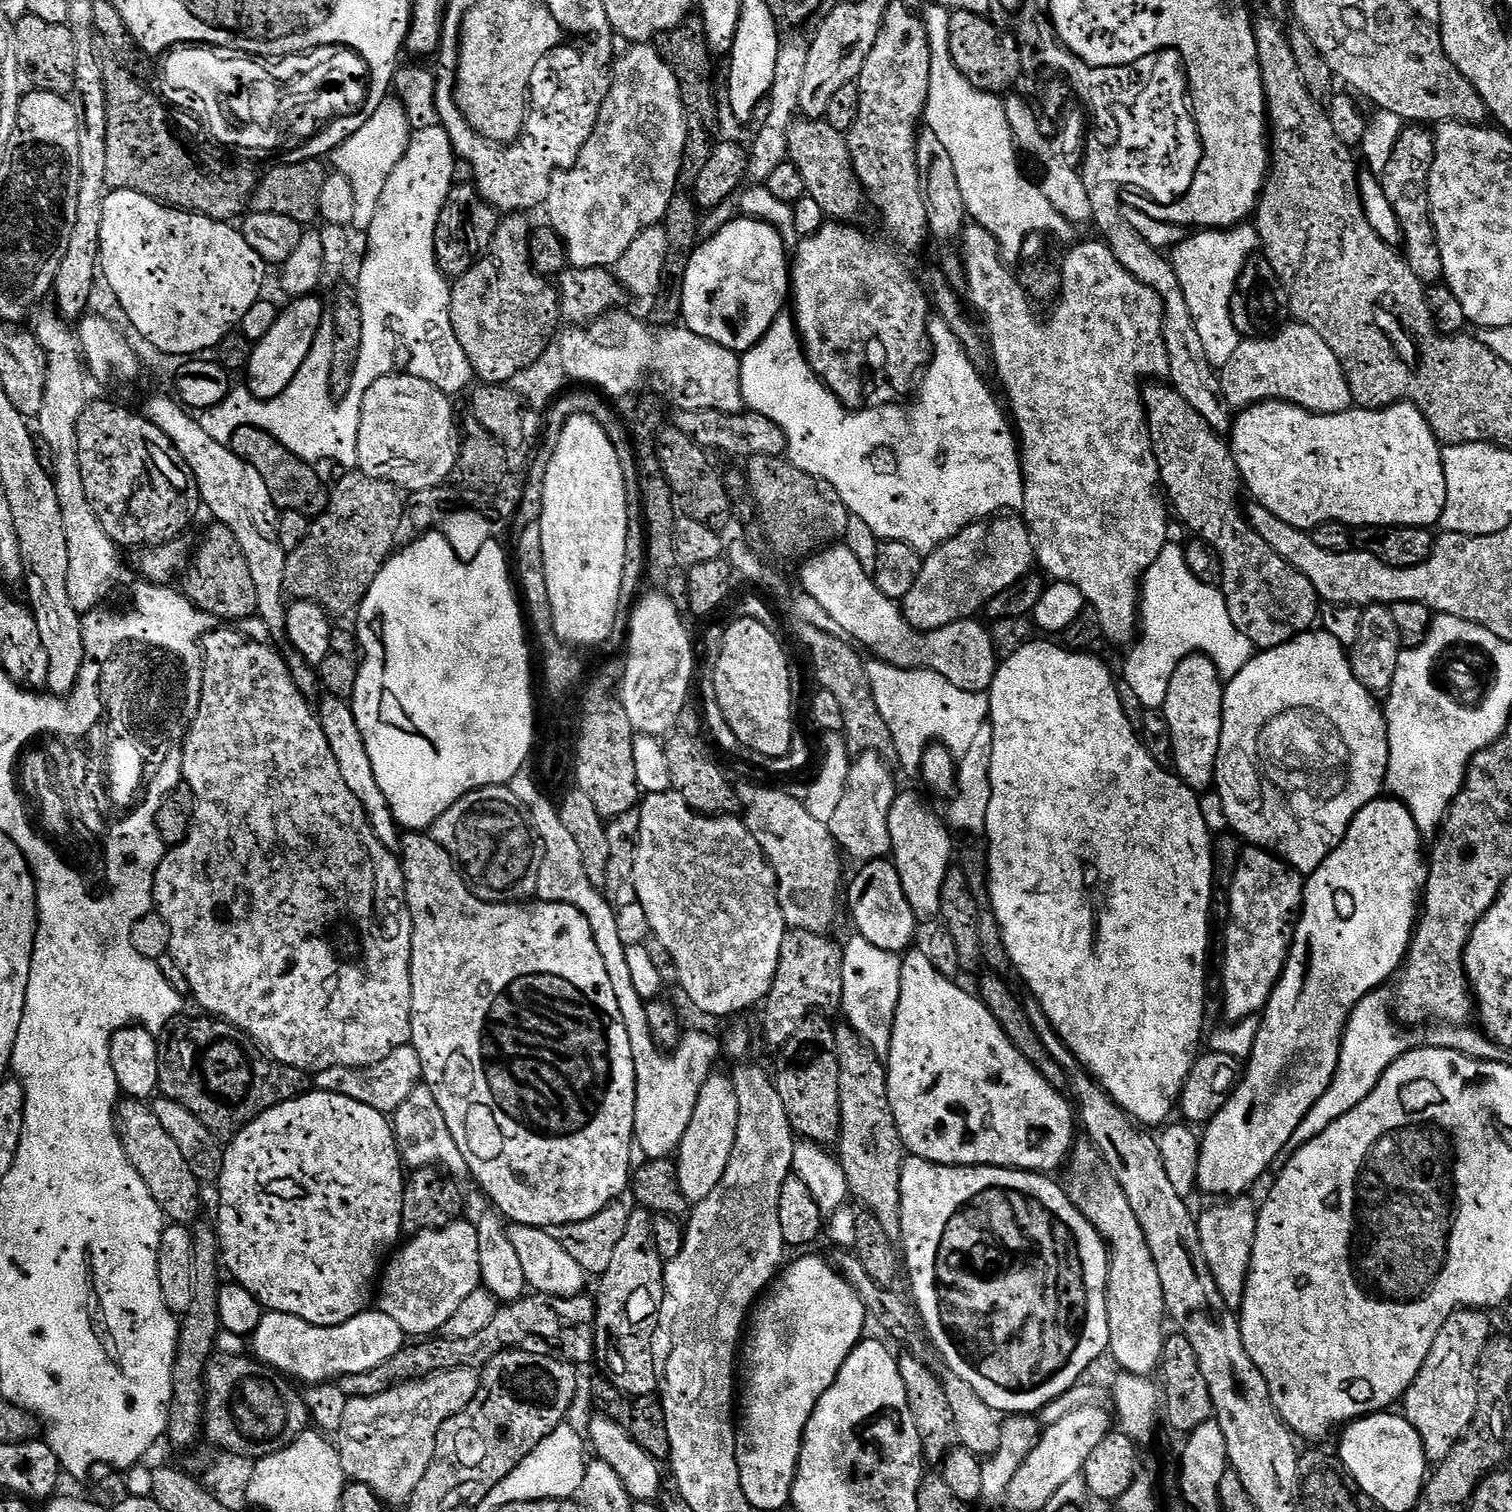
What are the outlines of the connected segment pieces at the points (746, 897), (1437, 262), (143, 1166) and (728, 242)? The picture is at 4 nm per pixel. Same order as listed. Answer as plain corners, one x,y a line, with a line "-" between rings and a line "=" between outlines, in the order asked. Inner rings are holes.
674,791
650,792
643,797
638,808
640,814
640,837
636,839
636,857
634,858
634,886
638,889
638,899
642,901
642,910
646,910
651,935
670,950
670,957
678,970
679,987
684,987
688,1000
700,1012
708,1016
736,1016
747,1008
752,1008
768,997
774,974
778,970
778,958
782,950
782,938
786,925
779,906
779,890
775,870
772,869
767,855
758,841
750,834
743,819
736,814
705,814
696,812
=
1419,122
1409,123
1402,134
1398,134
1398,142
1394,142
1394,154
1390,154
1390,162
1380,176
1382,190
1386,190
1386,198
1390,198
1390,206
1394,206
1394,214
1398,214
1398,222
1402,226
1402,255
1408,261
1410,270
1414,270
1414,274
1425,286
1439,284
1444,279
1442,250
1438,250
1438,238
1428,197
1435,145
1435,135
1425,125
=
124,1098
118,1104
118,1131
120,1141
126,1150
126,1158
130,1158
130,1166
142,1174
142,1182
146,1182
146,1187
150,1189
150,1194
154,1194
154,1202
158,1202
161,1213
171,1223
191,1226
197,1223
200,1212
200,1188
201,1181
196,1179
194,1170
190,1170
190,1165
186,1158
182,1158
182,1150
178,1150
178,1142
173,1133
168,1133
168,1128
156,1117
156,1112
143,1100
=
755,218
732,219
712,238
703,241
686,266
682,294
683,327
737,354
755,346
768,333
774,318
785,311
790,296
790,252
784,249
784,244
786,240
779,228

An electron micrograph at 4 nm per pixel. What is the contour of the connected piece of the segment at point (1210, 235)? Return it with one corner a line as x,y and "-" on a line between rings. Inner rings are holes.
1245,222
1234,228
1193,231
1171,249
1171,264
1185,292
1210,366
1215,370
1224,368
1240,345
1242,337
1232,321
1232,298
1236,294
1236,283
1240,281
1240,271
1253,259
1255,252
1252,251
1259,248
1260,235
1256,233
1255,223

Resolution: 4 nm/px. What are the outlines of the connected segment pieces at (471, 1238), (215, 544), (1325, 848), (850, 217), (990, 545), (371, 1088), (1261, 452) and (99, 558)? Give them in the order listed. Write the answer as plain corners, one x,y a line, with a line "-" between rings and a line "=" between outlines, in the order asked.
459,1220
452,1223
448,1227
442,1227
434,1231
422,1231
415,1233
409,1240
411,1240
406,1246
401,1245
387,1261
385,1268
383,1269
378,1289
376,1292
376,1308
384,1314
389,1315
394,1322
401,1326
404,1334
410,1338
428,1338
436,1333
439,1333
445,1326
446,1322
450,1320
451,1315
458,1310
458,1305
464,1302
466,1298
470,1296
477,1288
481,1287
481,1259
478,1258
478,1250
480,1249
480,1243
478,1242
478,1234
475,1223
467,1220
=
209,523
208,533
194,548
190,567
183,577
182,591
202,612
209,612
220,622
243,622
256,616
258,593
254,591
254,578
250,575
250,565
246,563
246,554
238,546
238,538
225,524
=
1309,630
1300,636
1295,636
1290,642
1286,642
1277,648
1265,648
1257,651
1250,662
1246,662
1246,666
1242,666
1242,670
1238,670
1238,674
1233,680
1227,681
1224,686
1224,705
1222,706
1222,738
1218,746
1218,762
1216,763
1216,782
1214,791
1222,798
1222,806
1226,806
1226,818
1228,819
1228,827
1240,837
1241,841
1247,842
1249,845
1257,848
1264,848
1268,852
1274,852
1282,860
1287,860
1288,865
1295,868
1301,874
1310,874
1314,870
1318,870
1318,866
1322,866
1322,862
1326,862
1326,858
1333,850
1344,841
1344,835
1348,833
1348,827
1352,825
1352,820
1361,812
1370,802
1374,802
1385,791
1386,781
1388,778
1388,723
1384,717
1384,710
1381,701
1370,690
1366,690
1366,686
1362,686
1362,682
1358,682
1358,678
1352,669
1352,661
1349,653
1346,651
1345,645
1337,642
1335,638
1326,630
=
796,118
788,134
788,160
801,172
807,195
812,196
814,202
818,202
820,211
825,217
836,222
855,221
860,207
865,207
866,197
852,165
847,135
834,130
834,126
830,126
825,119
807,118
=
1000,514
987,522
977,522
960,529
957,536
947,537
942,546
923,557
923,562
918,582
914,582
910,594
906,594
902,601
904,617
909,626
917,632
938,630
959,620
975,617
979,608
981,611
1002,590
1014,586
1033,571
1036,564
1036,546
1028,525
1019,515
=
411,1043
406,1046
398,1046
394,1054
387,1058
382,1058
374,1066
362,1066
361,1068
351,1068
350,1066
330,1066
330,1070
322,1070
315,1073
314,1088
318,1092
329,1092
330,1094
342,1094
342,1098
354,1098
354,1102
362,1102
362,1106
370,1106
370,1110
378,1110
385,1114
394,1114
414,1094
414,1090
422,1084
422,1062
418,1058
418,1050
414,1050
=
1263,400
1260,404
1250,404
1233,419
1230,431
1230,447
1236,465
1240,471
1240,479
1243,487
1252,495
1251,499
1257,504
1266,506
1270,514
1278,514
1282,522
1290,522
1290,526
1311,530
1317,528
1322,522
1342,522
1349,528
1401,528
1402,526
1414,526
1415,528
1431,529
1440,524
1443,516
1443,508
1446,506
1446,476
1443,473
1443,458
1441,456
1442,445
1433,434
1431,426
1422,414
1422,410
1414,404
1391,404
1388,408
1361,408
1353,406
1346,412
1338,414
1322,414
1321,412
1308,412
1297,404
1288,404
1284,400
=
51,307
44,308
36,316
34,335
48,361
44,397
40,403
38,436
50,446
56,467
54,479
58,506
62,510
62,530
66,530
66,551
70,554
70,574
66,574
66,590
70,593
70,606
81,614
87,614
104,596
112,575
116,572
118,545
102,530
94,506
86,498
86,485
82,482
82,466
78,462
78,418
89,404
86,365
80,351
77,333
72,332
63,316

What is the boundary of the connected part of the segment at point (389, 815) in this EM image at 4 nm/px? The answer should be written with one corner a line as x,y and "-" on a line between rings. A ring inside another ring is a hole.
325,695
324,701
318,704
318,715
322,734
326,734
326,742
330,742
330,751
338,761
338,770
342,770
342,778
346,786
358,802
362,802
362,810
366,810
366,818
382,846
391,852
400,852
402,829
396,823
394,814
390,810
390,802
386,802
386,794
378,786
378,778
374,778
374,766
370,762
370,754
366,754
366,742
362,742
362,730
358,730
358,722
354,718
351,703
337,696

